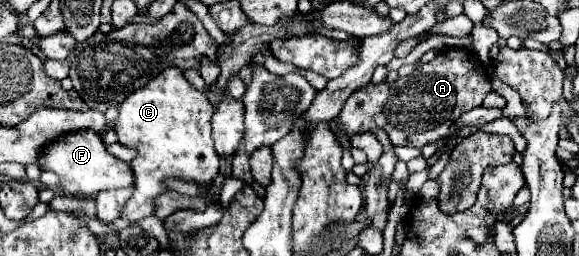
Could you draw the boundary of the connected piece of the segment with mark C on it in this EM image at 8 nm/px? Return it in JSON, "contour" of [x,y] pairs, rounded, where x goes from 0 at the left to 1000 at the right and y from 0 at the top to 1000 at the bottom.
{"contour":[[[283,270],[273,301],[266,301],[263,316],[256,316],[249,340],[235,348],[231,363],[225,363],[225,379],[218,379],[218,395],[207,402],[204,457],[197,473],[197,512],[211,566],[238,590],[238,613],[225,637],[225,652],[231,668],[231,762],[211,809],[211,824],[207,824],[211,855],[235,879],[242,855],[259,848],[266,832],[266,770],[273,754],[287,746],[280,723],[283,691],[311,691],[311,699],[339,707],[339,715],[366,715],[370,707],[370,691],[377,684],[380,613],[370,582],[363,457],[366,457],[366,410],[363,410],[359,379],[325,324],[314,270]]]}

